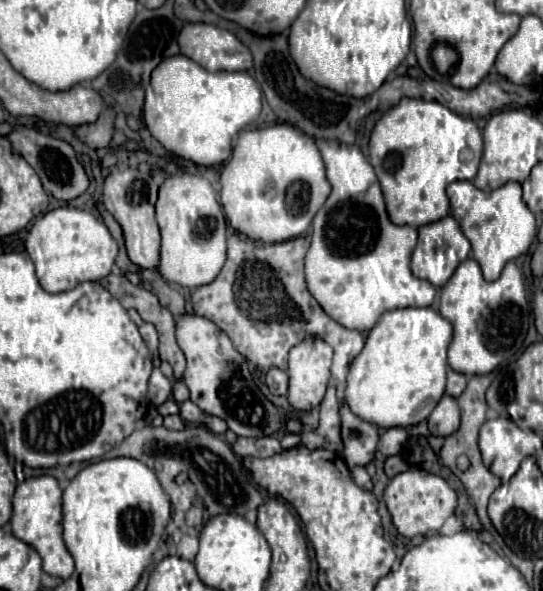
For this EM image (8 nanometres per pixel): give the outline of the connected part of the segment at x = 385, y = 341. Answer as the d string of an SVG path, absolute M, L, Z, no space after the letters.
M402 308L382 314L370 330L362 354L350 364L346 388L350 410L380 428L406 428L426 420L444 396L450 338L450 322L432 308Z

